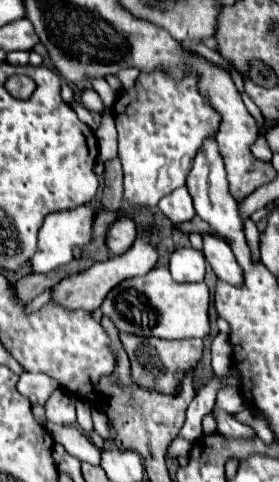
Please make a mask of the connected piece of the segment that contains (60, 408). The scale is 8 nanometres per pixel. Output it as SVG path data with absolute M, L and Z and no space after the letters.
M56 390L48 402L46 402L46 418L54 424L60 426L72 426L76 424L76 408L74 408L74 398L66 396L66 392Z

